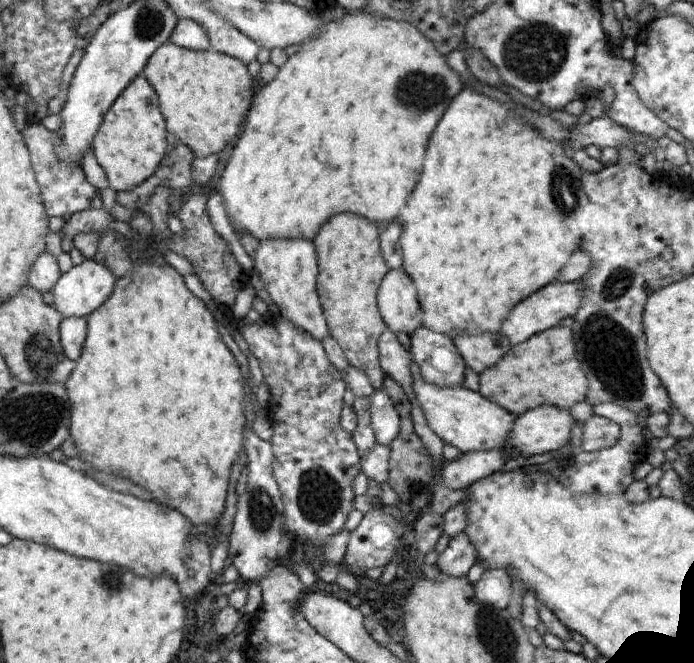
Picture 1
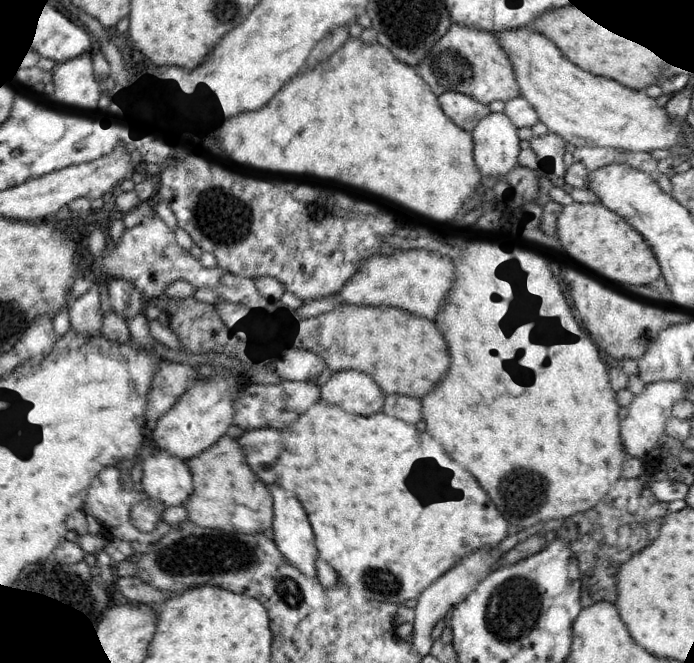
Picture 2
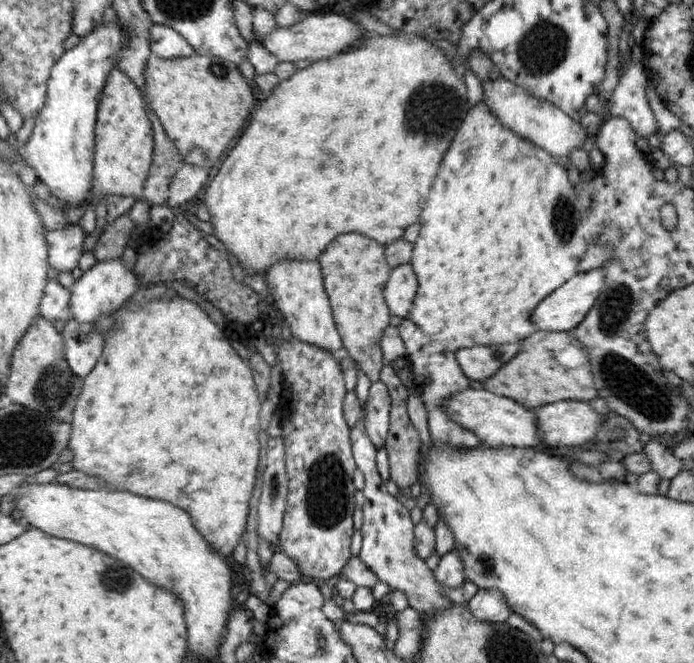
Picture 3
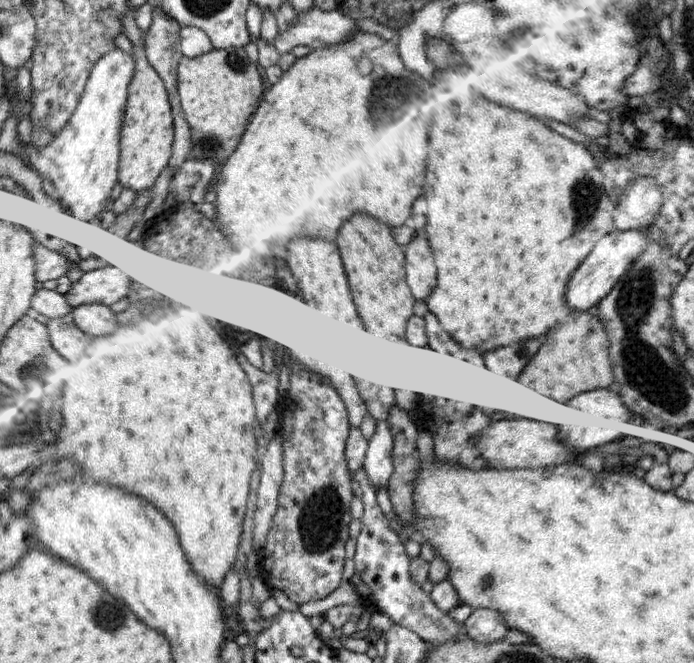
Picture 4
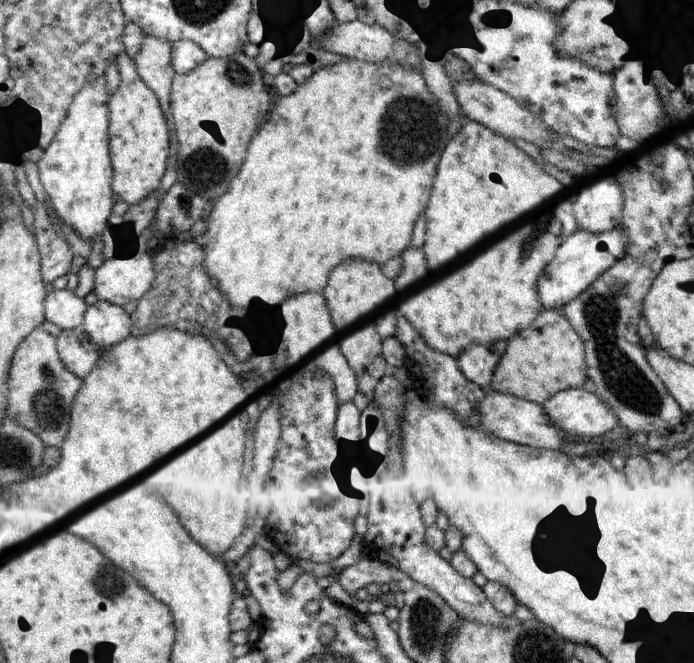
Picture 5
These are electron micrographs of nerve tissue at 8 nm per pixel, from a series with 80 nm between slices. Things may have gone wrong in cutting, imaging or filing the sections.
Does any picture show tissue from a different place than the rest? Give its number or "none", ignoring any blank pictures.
none

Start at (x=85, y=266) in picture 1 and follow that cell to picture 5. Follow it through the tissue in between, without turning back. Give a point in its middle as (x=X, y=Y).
(x=125, y=280)

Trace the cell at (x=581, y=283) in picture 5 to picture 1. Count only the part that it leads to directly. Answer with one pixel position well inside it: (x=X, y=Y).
(x=548, y=308)

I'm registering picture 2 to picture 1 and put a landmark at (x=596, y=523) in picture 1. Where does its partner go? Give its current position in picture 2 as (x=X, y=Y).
(x=53, y=472)

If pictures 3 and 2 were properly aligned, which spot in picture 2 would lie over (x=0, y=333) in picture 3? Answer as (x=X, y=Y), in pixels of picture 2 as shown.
(x=514, y=52)

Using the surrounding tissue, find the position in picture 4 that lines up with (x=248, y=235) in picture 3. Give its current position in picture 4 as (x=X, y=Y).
(x=255, y=211)

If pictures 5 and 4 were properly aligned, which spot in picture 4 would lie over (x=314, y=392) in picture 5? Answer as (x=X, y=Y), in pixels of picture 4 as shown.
(x=327, y=420)

